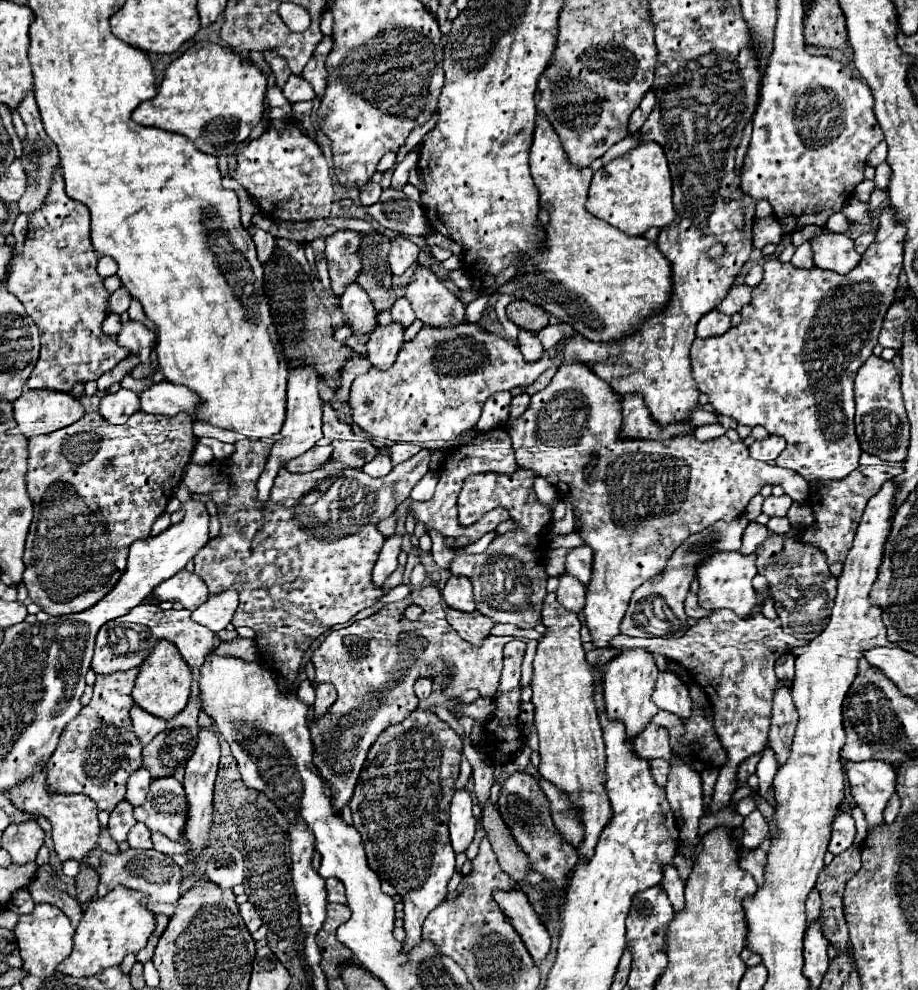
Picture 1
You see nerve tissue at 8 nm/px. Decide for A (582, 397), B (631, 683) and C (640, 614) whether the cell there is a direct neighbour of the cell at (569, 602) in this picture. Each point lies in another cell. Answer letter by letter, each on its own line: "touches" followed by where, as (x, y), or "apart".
A: touches (585, 598)
B: apart
C: apart

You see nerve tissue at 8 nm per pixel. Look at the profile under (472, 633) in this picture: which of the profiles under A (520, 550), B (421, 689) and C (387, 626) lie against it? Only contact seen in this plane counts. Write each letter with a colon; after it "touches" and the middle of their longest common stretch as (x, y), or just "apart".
A: touches (486, 615)
B: apart
C: touches (459, 634)

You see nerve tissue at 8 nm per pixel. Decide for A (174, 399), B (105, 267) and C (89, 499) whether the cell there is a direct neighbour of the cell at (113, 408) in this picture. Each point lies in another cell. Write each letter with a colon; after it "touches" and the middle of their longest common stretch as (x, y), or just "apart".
A: touches (139, 402)
B: apart
C: touches (117, 424)

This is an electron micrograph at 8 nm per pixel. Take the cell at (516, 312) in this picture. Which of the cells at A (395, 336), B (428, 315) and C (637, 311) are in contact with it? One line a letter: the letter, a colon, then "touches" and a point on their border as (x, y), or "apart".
A: apart
B: apart
C: touches (534, 304)

